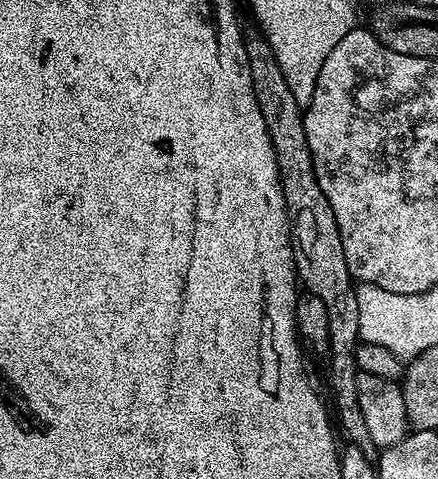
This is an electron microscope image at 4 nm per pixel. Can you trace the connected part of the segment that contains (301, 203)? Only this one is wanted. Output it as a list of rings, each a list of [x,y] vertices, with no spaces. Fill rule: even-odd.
[[[249,33],[244,40],[246,56],[250,60],[252,95],[254,100],[258,100],[258,112],[262,112],[262,120],[266,120],[270,144],[274,148],[278,164],[288,224],[292,231],[292,255],[296,265],[296,277],[299,285],[307,293],[318,296],[318,300],[322,300],[322,305],[326,307],[328,321],[326,346],[327,349],[332,349],[332,367],[328,370],[328,384],[332,388],[331,405],[334,407],[334,418],[339,429],[340,426],[344,429],[347,441],[357,446],[364,454],[371,455],[374,447],[370,440],[370,432],[366,428],[366,420],[362,420],[362,408],[358,404],[356,391],[358,367],[355,350],[360,342],[356,286],[346,264],[346,256],[342,252],[342,236],[338,232],[334,208],[330,208],[330,200],[326,200],[314,176],[314,160],[310,156],[310,144],[306,140],[304,127],[304,110],[298,104],[298,100],[294,100],[294,92],[290,92],[290,84],[286,84],[286,76],[282,76],[282,68],[278,68],[278,60],[270,44],[265,40],[263,33],[255,33],[252,35]]]

